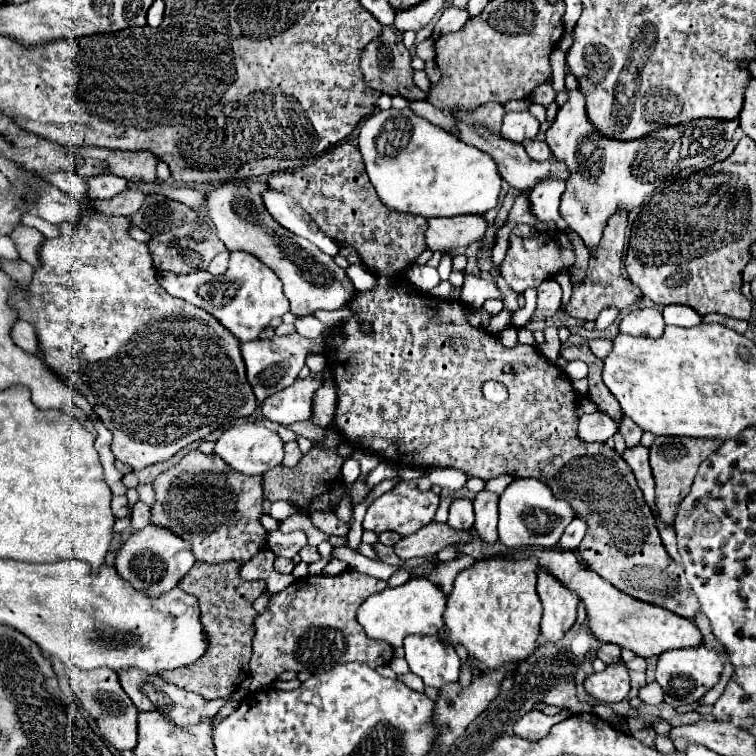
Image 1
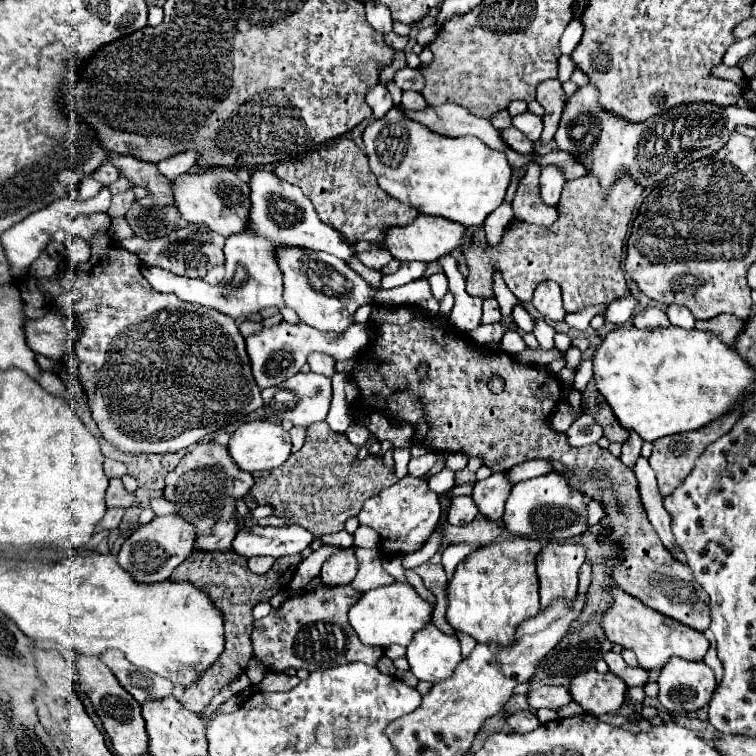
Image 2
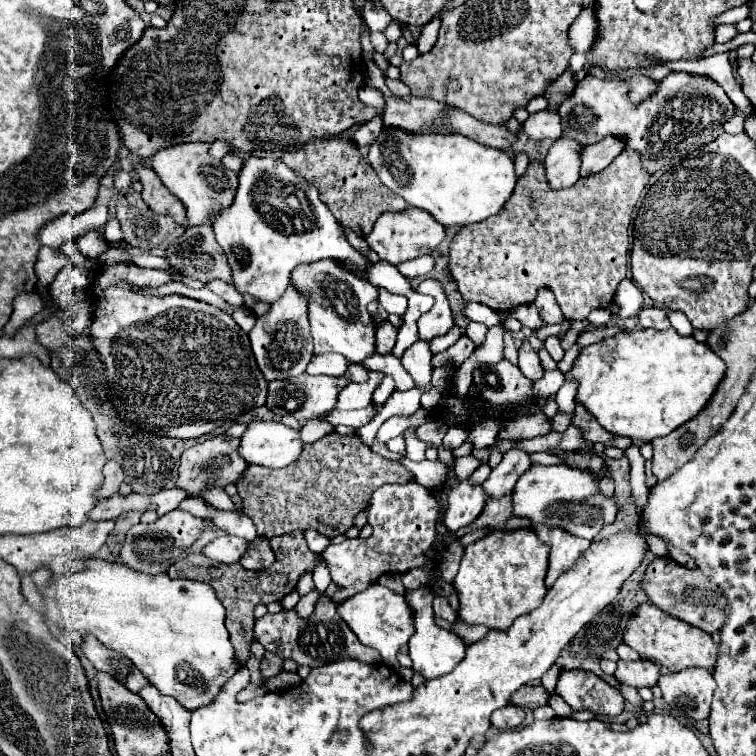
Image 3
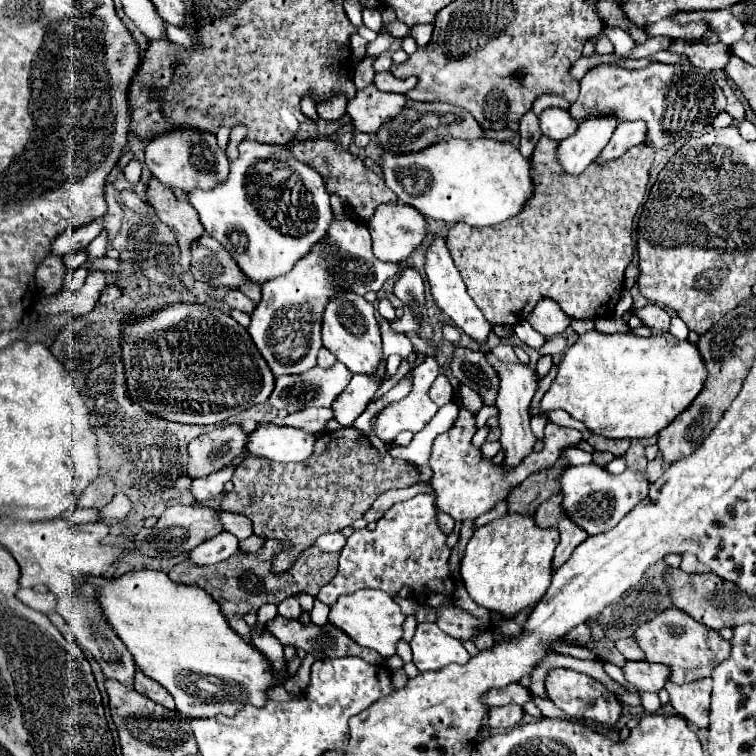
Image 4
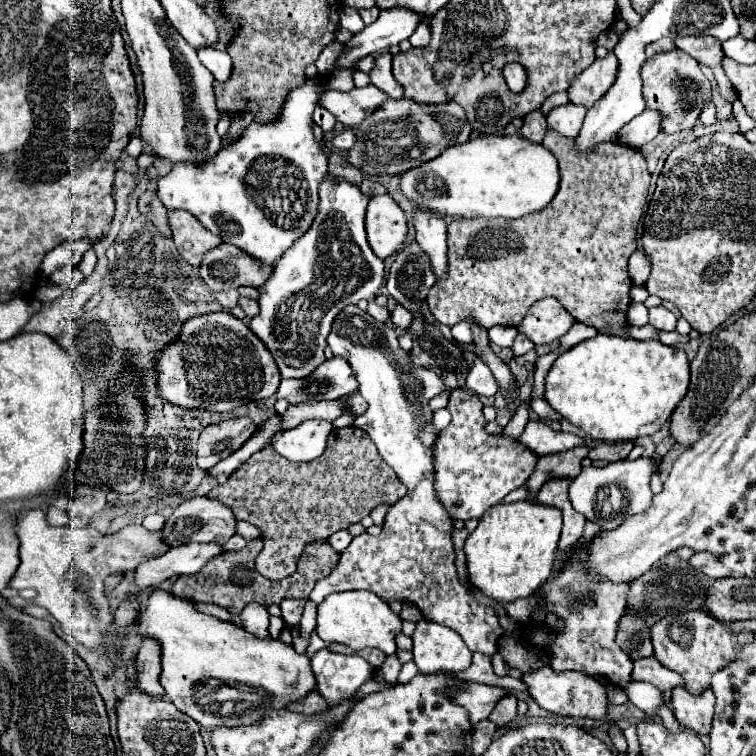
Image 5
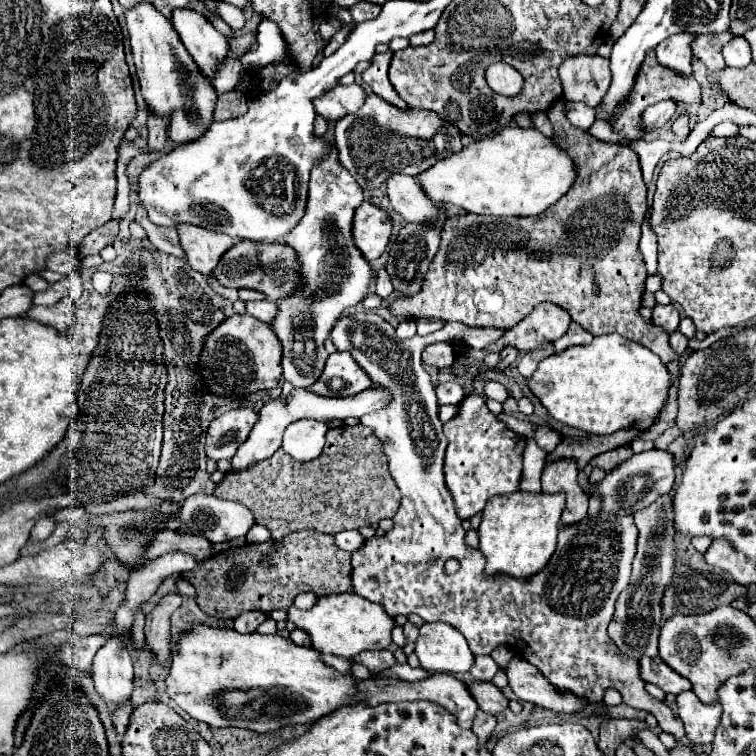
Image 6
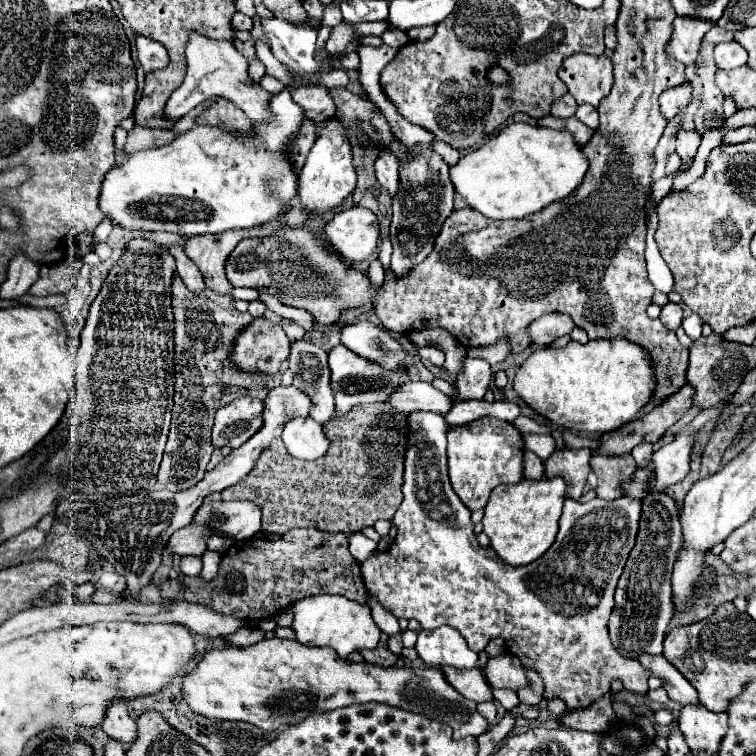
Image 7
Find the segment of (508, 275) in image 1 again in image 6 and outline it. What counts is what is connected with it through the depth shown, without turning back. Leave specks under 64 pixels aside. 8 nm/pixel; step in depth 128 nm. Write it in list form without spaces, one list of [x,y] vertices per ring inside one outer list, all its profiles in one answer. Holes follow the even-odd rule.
[[[559,100],[548,110],[554,134],[552,140],[572,156],[576,166],[576,182],[572,188],[546,212],[528,218],[498,218],[462,214],[446,218],[442,228],[440,250],[434,256],[430,270],[424,278],[422,290],[416,296],[402,296],[392,306],[394,316],[406,318],[438,318],[444,322],[456,320],[466,326],[494,326],[500,330],[516,326],[540,302],[554,302],[568,310],[574,322],[590,330],[594,336],[620,334],[638,342],[658,354],[664,364],[678,358],[668,346],[668,334],[652,322],[642,322],[638,308],[644,292],[646,268],[638,254],[640,226],[648,210],[646,184],[638,156],[620,144],[606,144],[586,131],[580,131],[566,120],[566,102]]]

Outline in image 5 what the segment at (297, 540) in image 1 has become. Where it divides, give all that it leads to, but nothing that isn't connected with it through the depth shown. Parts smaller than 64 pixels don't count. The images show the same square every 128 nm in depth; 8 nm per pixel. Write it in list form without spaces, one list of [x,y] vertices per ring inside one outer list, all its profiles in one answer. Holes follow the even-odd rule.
[[[340,530],[340,532],[336,532],[334,536],[328,538],[328,544],[330,544],[336,552],[342,552],[342,550],[350,544],[350,540],[352,540],[352,536],[348,534],[348,530]],[[182,544],[178,548],[170,548],[160,558],[142,562],[136,568],[136,584],[140,590],[146,590],[160,586],[166,578],[196,574],[208,560],[222,552],[224,548],[220,544]]]

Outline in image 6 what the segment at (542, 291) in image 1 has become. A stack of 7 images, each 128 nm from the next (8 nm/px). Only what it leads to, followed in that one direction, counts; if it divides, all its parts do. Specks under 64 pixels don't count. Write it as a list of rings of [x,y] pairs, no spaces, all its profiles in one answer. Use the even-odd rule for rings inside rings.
[[[542,302],[520,324],[506,330],[504,336],[496,344],[490,344],[484,350],[500,352],[508,344],[516,346],[518,350],[544,348],[544,346],[552,344],[554,340],[558,340],[560,336],[564,336],[570,322],[572,320],[564,308],[560,308],[552,302]]]

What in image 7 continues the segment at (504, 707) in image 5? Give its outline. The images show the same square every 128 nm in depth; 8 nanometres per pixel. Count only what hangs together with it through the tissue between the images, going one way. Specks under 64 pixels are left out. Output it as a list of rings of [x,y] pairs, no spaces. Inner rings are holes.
[[[442,668],[446,680],[468,700],[472,702],[492,702],[492,686],[486,682],[484,674],[478,668],[472,670],[456,670],[456,668]]]

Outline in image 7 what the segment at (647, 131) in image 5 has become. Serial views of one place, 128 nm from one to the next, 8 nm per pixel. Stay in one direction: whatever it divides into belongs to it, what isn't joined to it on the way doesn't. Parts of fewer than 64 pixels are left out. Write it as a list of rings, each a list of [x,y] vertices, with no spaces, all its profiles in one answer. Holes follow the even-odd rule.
[[[682,84],[680,88],[668,88],[662,96],[660,96],[660,112],[666,120],[674,118],[680,110],[684,110],[688,106],[688,98],[690,98],[692,86],[690,84]]]

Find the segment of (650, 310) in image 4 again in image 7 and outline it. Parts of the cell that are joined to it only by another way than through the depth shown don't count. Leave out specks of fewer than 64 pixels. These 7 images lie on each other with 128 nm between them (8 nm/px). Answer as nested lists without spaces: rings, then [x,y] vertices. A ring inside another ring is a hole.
[[[668,302],[668,304],[662,308],[660,320],[662,320],[662,324],[664,324],[666,328],[678,330],[678,328],[680,328],[680,322],[682,322],[682,308],[680,308],[680,304]]]

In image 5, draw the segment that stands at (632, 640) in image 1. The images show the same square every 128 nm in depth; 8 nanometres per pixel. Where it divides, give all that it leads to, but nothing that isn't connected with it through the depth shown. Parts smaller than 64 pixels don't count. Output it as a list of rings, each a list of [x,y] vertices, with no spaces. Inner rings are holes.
[[[702,610],[664,616],[662,620],[658,620],[652,626],[650,634],[652,634],[654,658],[662,666],[678,672],[684,678],[684,688],[692,694],[702,692],[704,688],[708,688],[712,674],[718,672],[720,668],[724,668],[730,660],[734,660],[736,654],[740,652],[740,648],[748,640],[754,640],[752,632],[742,630],[736,636],[736,634],[732,634],[732,630],[728,626],[720,624],[708,612],[702,612]],[[736,642],[738,642],[738,650],[736,650]]]

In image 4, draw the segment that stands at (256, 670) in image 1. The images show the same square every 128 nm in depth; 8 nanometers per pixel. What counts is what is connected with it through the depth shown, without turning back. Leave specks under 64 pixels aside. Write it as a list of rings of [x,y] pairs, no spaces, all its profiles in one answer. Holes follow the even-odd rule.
[[[276,616],[272,620],[266,622],[264,630],[268,634],[272,634],[274,638],[280,640],[282,646],[294,646],[296,650],[304,650],[306,654],[312,654],[316,660],[328,660],[328,658],[342,658],[342,656],[358,656],[362,660],[366,660],[368,664],[378,664],[382,660],[382,656],[376,650],[364,648],[360,644],[356,644],[352,638],[348,638],[340,628],[336,628],[334,624],[326,622],[324,626],[316,626],[316,624],[300,624],[300,620],[290,620],[284,616]]]

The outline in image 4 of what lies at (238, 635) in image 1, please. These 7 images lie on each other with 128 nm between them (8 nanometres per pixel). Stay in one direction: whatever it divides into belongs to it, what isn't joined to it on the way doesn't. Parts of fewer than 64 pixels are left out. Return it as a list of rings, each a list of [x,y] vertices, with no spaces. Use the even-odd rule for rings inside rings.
[[[266,540],[264,548],[258,556],[238,552],[236,556],[232,556],[220,564],[212,564],[212,566],[198,566],[198,564],[192,564],[190,560],[182,560],[168,572],[168,576],[176,582],[204,588],[220,604],[226,620],[244,618],[248,612],[252,612],[268,602],[280,604],[284,598],[296,596],[300,592],[308,592],[308,594],[316,596],[320,592],[320,588],[326,586],[334,578],[334,574],[338,570],[338,554],[320,552],[318,548],[312,548],[312,546],[306,548],[286,572],[274,572],[272,558],[276,556],[276,550],[282,548],[280,544],[282,544],[280,540]]]

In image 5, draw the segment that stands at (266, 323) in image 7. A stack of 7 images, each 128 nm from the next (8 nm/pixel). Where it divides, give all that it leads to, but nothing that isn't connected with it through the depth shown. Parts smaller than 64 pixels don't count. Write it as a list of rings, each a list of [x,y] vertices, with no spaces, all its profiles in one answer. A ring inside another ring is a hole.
[[[210,312],[202,316],[192,316],[182,324],[180,336],[176,342],[164,346],[164,350],[158,354],[156,360],[156,394],[176,406],[182,408],[204,408],[210,412],[232,412],[234,408],[240,408],[248,402],[270,398],[280,384],[280,372],[276,368],[276,362],[272,360],[272,354],[256,336],[252,336],[250,328],[234,318],[228,312]]]

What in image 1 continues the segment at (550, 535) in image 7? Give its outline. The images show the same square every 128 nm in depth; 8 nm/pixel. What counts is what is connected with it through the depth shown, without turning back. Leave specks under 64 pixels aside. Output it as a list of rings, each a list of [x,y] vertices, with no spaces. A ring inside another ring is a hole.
[[[478,560],[470,568],[462,570],[454,588],[448,596],[448,604],[444,610],[444,624],[448,628],[448,646],[464,646],[468,654],[484,668],[496,670],[506,664],[522,664],[528,660],[538,648],[540,636],[540,620],[542,620],[542,604],[536,594],[536,572],[538,560]]]

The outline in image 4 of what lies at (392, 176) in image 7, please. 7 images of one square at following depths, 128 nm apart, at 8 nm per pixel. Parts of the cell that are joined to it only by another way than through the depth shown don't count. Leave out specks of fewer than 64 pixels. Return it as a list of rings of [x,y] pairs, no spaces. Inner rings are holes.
[[[434,240],[434,244],[430,246],[430,252],[428,252],[428,258],[426,258],[426,276],[428,276],[428,282],[432,286],[432,296],[436,300],[436,304],[440,306],[440,310],[444,314],[450,316],[450,320],[462,328],[466,334],[470,334],[478,344],[484,344],[486,342],[486,336],[490,332],[490,324],[486,322],[484,314],[476,308],[474,300],[468,296],[466,292],[466,284],[462,282],[452,258],[450,258],[450,252],[444,244],[444,240]],[[486,354],[488,360],[494,364],[494,368],[500,374],[500,390],[498,390],[498,400],[496,400],[496,408],[500,410],[500,444],[502,450],[506,452],[506,458],[502,462],[504,468],[512,470],[520,464],[520,460],[528,454],[532,454],[534,444],[536,444],[536,436],[530,430],[530,414],[528,414],[528,406],[538,390],[538,372],[530,366],[530,364],[504,364],[498,358],[494,358],[492,354]]]

